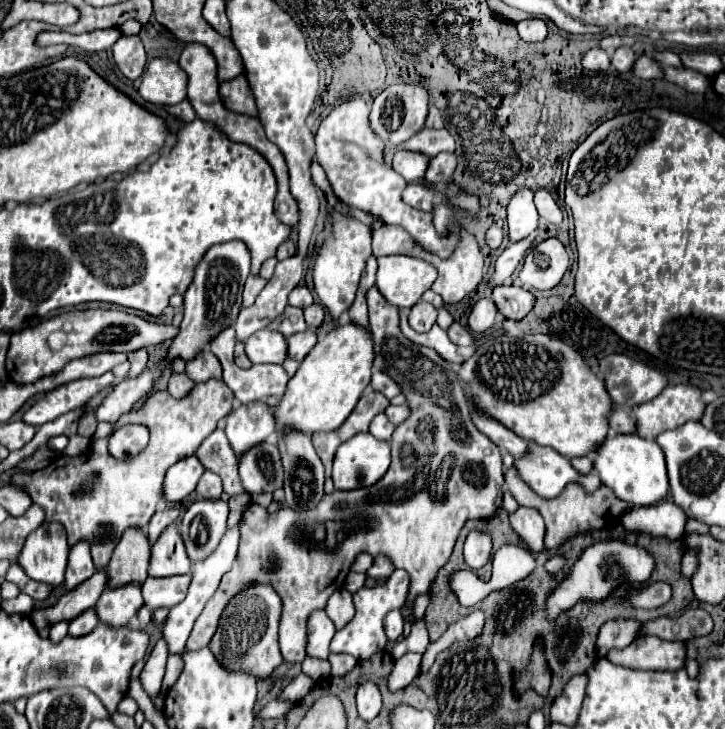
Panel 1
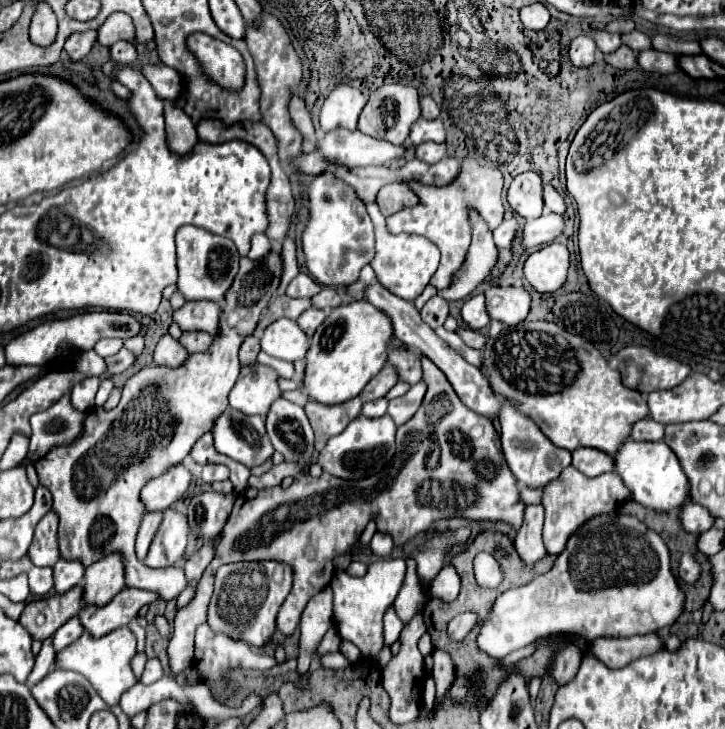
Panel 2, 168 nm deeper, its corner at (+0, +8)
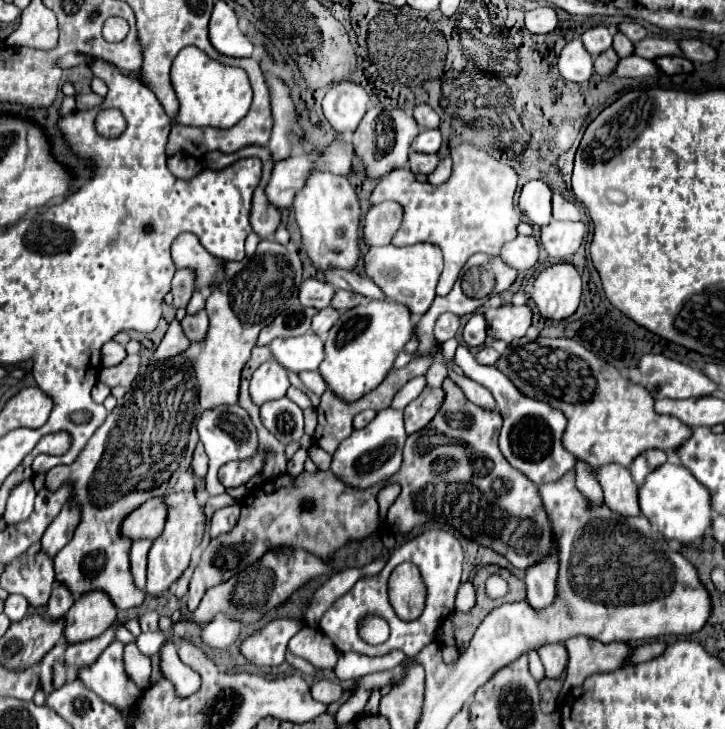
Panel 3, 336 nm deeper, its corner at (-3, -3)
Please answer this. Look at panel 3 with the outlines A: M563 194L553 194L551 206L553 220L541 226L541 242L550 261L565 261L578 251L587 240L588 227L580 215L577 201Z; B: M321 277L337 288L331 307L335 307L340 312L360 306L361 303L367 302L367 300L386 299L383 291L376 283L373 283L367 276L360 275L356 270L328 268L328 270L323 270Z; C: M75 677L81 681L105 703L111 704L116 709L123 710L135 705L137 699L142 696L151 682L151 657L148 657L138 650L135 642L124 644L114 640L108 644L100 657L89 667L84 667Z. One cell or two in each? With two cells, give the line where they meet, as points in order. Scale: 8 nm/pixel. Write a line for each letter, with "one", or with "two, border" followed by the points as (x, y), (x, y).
A: two, border (582, 219), (575, 221), (553, 220)
B: two, border (337, 290), (342, 288), (360, 292), (367, 299)
C: two, border (125, 644), (122, 652), (124, 671), (142, 690)

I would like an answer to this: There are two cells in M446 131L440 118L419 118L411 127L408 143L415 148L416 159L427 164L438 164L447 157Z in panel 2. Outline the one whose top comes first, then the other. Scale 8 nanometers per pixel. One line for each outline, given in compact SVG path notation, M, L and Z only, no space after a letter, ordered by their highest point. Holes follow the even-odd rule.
M419 118L411 127L408 143L414 147L424 144L424 142L445 143L446 131L440 118L429 120Z
M424 142L414 148L416 159L422 160L427 164L438 164L439 160L447 157L447 146L444 143Z

